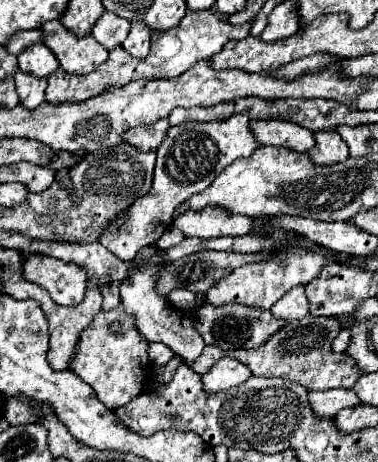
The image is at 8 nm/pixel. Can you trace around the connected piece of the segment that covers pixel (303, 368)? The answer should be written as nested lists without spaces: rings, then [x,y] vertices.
[[[307,315],[301,321],[287,323],[277,333],[273,333],[267,343],[263,343],[261,347],[255,347],[255,349],[221,351],[217,347],[207,345],[203,349],[203,353],[199,355],[197,363],[193,363],[191,367],[197,373],[205,373],[223,355],[233,355],[235,359],[245,363],[255,377],[283,377],[283,379],[303,385],[307,391],[327,391],[327,389],[337,389],[337,387],[351,389],[353,383],[359,379],[361,369],[357,367],[357,363],[351,355],[341,355],[331,349],[331,343],[339,335],[339,331],[341,331],[341,325],[335,317]]]

